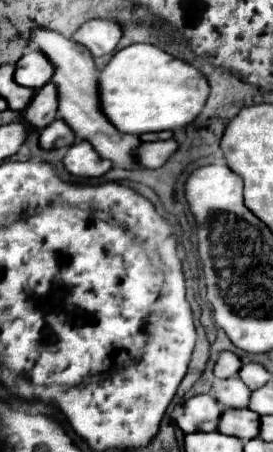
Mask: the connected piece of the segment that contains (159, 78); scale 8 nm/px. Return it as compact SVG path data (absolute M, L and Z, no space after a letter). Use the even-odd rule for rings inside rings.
M136 43L114 53L104 71L100 71L100 81L102 81L102 109L106 117L110 117L110 123L116 129L132 135L142 135L148 131L164 131L164 129L174 131L186 127L194 123L194 119L202 113L210 97L210 83L206 81L200 69L178 57L168 55L166 51L150 43Z

